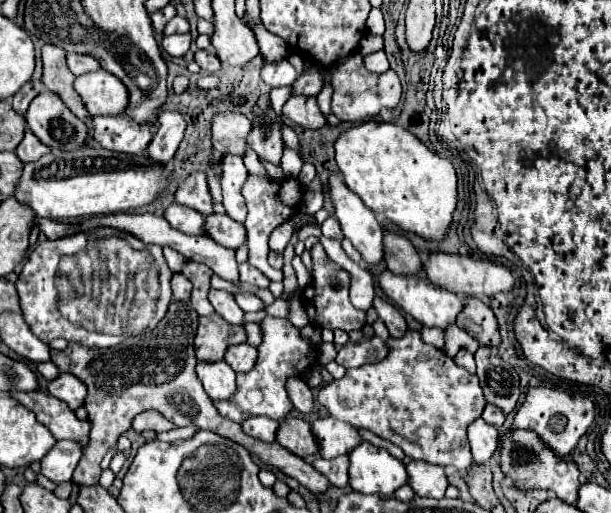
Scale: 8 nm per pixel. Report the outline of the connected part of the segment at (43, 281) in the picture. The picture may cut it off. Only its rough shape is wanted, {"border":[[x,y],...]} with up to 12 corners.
{"border":[[80,233],[44,241],[16,281],[24,319],[44,343],[56,337],[102,349],[118,339],[58,315],[58,259]]}

